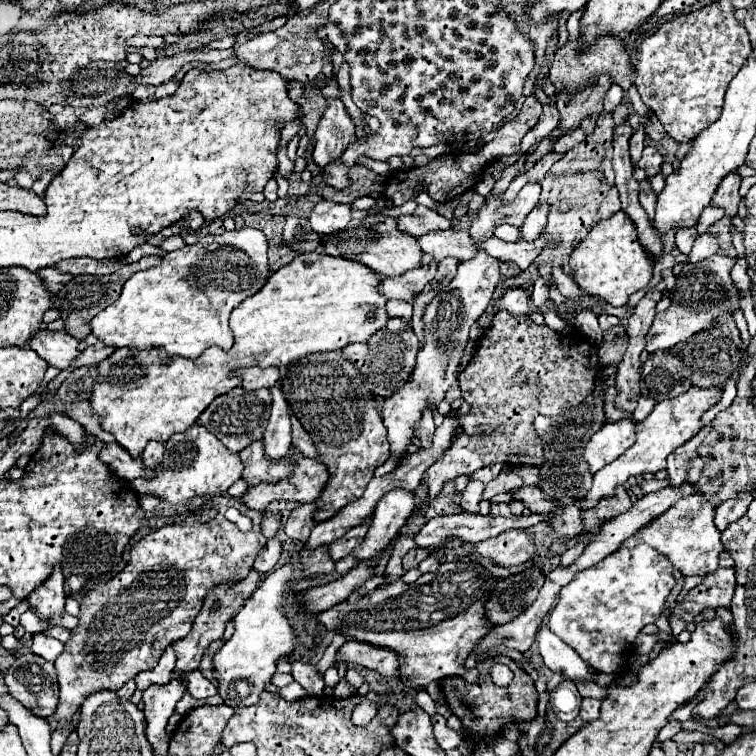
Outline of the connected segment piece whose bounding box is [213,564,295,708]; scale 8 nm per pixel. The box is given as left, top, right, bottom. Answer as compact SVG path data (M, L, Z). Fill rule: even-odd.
M291 564L271 570L261 580L253 596L247 598L239 614L233 618L233 624L235 624L233 636L213 656L213 670L217 672L219 696L231 708L259 702L259 694L275 674L275 662L279 658L285 658L293 650L295 636L289 626L289 620L283 616L283 606L287 600L285 590L291 586L293 576L295 576L295 570Z

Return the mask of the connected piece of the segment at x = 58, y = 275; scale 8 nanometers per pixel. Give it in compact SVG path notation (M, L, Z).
M51 266L51 268L43 268L43 270L39 270L37 274L45 280L49 292L59 292L59 290L73 278L71 274L65 274L65 272L61 272L61 270L53 268L53 266Z

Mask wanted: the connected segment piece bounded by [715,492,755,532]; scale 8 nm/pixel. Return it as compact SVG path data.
M743 492L743 494L739 494L737 498L723 502L723 504L717 508L717 512L715 512L715 526L723 532L731 522L739 520L739 518L747 512L747 506L751 504L753 498L755 498L753 492Z

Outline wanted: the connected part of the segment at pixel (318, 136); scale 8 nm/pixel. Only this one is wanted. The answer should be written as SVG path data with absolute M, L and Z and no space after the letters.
M327 98L327 108L315 130L313 160L325 168L331 160L339 158L345 148L355 140L355 126L339 98Z

